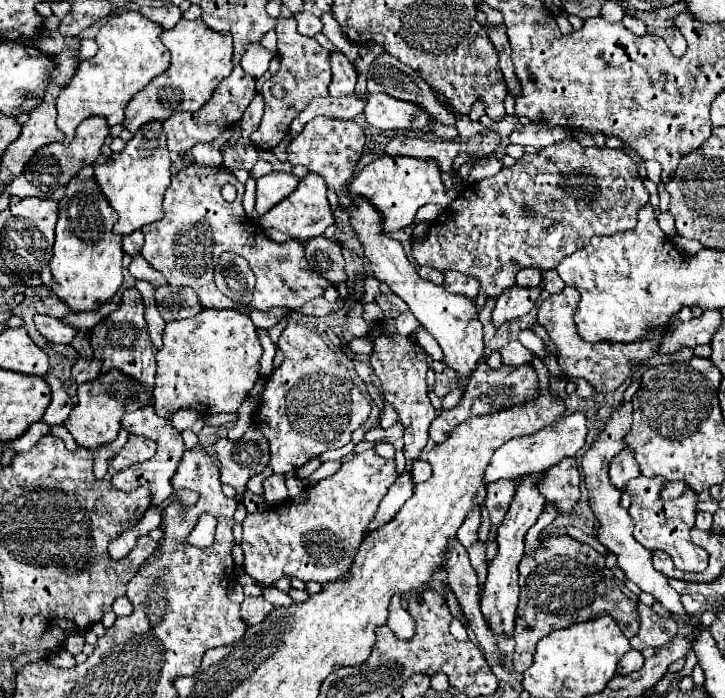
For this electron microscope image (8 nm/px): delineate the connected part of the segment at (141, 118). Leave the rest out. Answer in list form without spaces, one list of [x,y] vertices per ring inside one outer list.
[[[179,20],[171,30],[161,34],[161,42],[171,52],[169,68],[153,78],[141,92],[137,92],[127,108],[123,126],[131,132],[137,132],[143,124],[153,120],[167,120],[175,112],[197,112],[213,94],[217,84],[231,74],[231,56],[233,56],[233,38],[223,36],[207,28],[207,24],[199,20]]]

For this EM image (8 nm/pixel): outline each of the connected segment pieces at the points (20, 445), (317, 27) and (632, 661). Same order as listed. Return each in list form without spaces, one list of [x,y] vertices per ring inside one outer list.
[[[37,422],[37,424],[33,424],[33,426],[25,432],[25,436],[21,436],[21,440],[13,440],[13,442],[9,442],[7,446],[15,448],[17,452],[23,452],[23,450],[33,448],[33,446],[35,446],[43,436],[47,436],[47,434],[51,434],[51,426],[45,424],[45,422]]]
[[[311,12],[297,14],[297,24],[299,24],[299,32],[305,36],[317,36],[319,32],[323,32],[323,22]]]
[[[631,650],[631,652],[627,652],[627,654],[619,660],[617,674],[619,674],[619,676],[627,676],[627,674],[631,674],[631,672],[637,672],[637,670],[643,668],[643,662],[645,662],[645,658],[641,656],[641,652]]]

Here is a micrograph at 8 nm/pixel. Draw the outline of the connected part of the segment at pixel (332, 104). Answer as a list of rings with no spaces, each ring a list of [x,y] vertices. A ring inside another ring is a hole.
[[[355,94],[337,98],[337,100],[333,100],[331,96],[311,100],[307,104],[307,108],[293,120],[291,134],[299,134],[303,130],[303,126],[309,120],[313,120],[315,116],[327,116],[327,118],[335,118],[335,120],[353,120],[357,114],[361,114],[365,100],[367,98],[357,98]]]

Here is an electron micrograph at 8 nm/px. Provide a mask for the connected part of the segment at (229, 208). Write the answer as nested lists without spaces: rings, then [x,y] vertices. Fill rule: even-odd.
[[[191,164],[183,170],[179,170],[175,176],[171,176],[171,186],[165,192],[165,216],[163,220],[159,220],[157,224],[149,224],[145,226],[145,230],[141,230],[145,234],[145,246],[141,250],[141,256],[155,268],[159,270],[171,286],[179,286],[179,288],[193,288],[201,300],[203,308],[213,308],[213,310],[225,310],[225,308],[237,308],[229,298],[221,296],[221,292],[215,286],[213,280],[213,270],[221,258],[223,252],[235,252],[239,256],[243,256],[249,262],[249,268],[255,272],[257,284],[255,284],[255,292],[253,292],[253,306],[257,310],[267,310],[273,306],[285,306],[285,308],[299,308],[305,302],[323,296],[325,288],[329,286],[329,282],[321,276],[317,276],[305,260],[303,254],[303,246],[297,240],[287,240],[283,244],[269,240],[267,236],[261,238],[253,238],[255,236],[255,226],[249,226],[249,218],[243,210],[241,198],[243,198],[245,186],[241,182],[237,182],[237,178],[221,168],[221,166],[201,166],[201,164]],[[225,184],[233,184],[237,188],[237,198],[235,202],[225,202],[221,196],[221,188]]]

